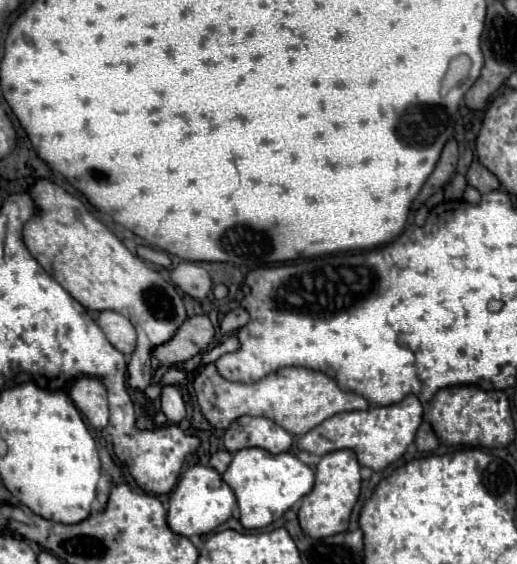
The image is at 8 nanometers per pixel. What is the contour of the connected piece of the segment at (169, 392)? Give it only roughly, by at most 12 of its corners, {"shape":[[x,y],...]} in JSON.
{"shape":[[174,385],[160,393],[162,413],[170,423],[180,423],[186,403]]}

